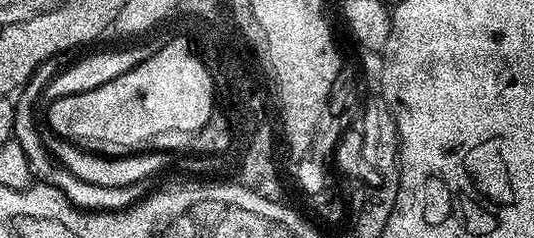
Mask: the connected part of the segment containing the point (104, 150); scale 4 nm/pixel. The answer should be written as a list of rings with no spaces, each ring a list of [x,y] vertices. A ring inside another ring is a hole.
[[[168,41],[160,44],[158,50],[151,52],[136,67],[116,75],[112,83],[92,87],[80,95],[66,95],[49,102],[46,109],[46,125],[58,137],[80,146],[89,147],[97,154],[108,157],[121,157],[124,151],[138,151],[149,146],[149,141],[162,137],[165,133],[183,135],[190,129],[198,129],[210,113],[210,81],[206,81],[204,66],[198,65],[195,57],[190,57],[186,45],[171,45]]]

